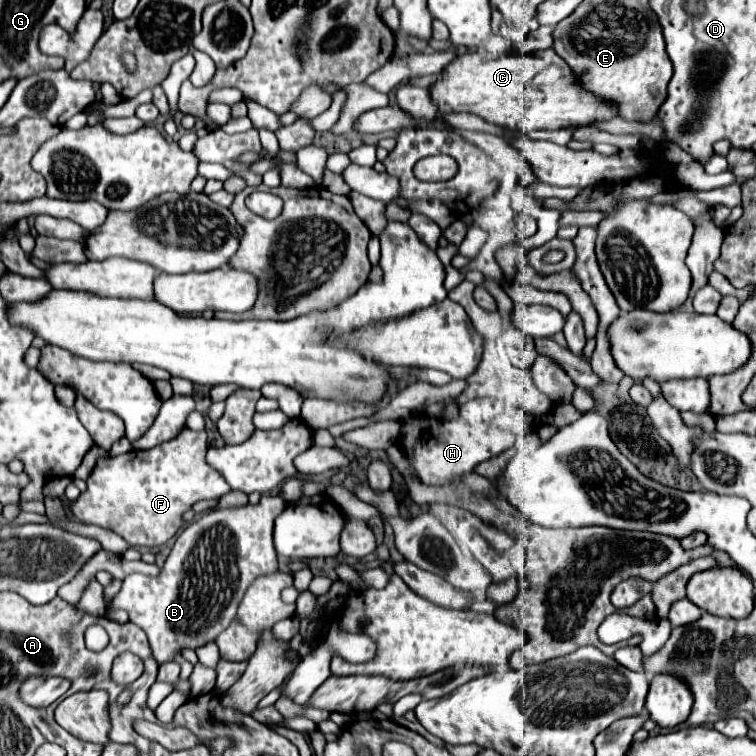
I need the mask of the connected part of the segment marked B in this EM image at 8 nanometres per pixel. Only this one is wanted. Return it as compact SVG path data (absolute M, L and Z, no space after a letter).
M275 494L261 496L259 504L255 506L247 504L241 508L207 512L181 530L171 554L165 560L165 566L157 576L129 574L123 580L121 592L111 602L111 610L121 608L129 612L129 620L143 628L143 632L149 638L153 658L159 666L173 662L183 648L197 650L213 642L235 620L237 606L251 582L263 574L273 574L279 570L277 554L273 548L273 520L285 510L285 506L287 502Z

